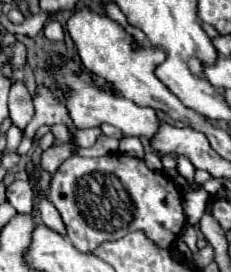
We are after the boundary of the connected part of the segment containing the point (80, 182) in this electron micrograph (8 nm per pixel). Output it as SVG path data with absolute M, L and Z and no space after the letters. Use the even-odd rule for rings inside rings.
M121 152L101 158L67 158L51 178L49 200L63 218L67 238L81 252L93 252L99 244L135 230L143 230L157 246L169 248L187 222L175 182L163 172L149 170L143 160Z

